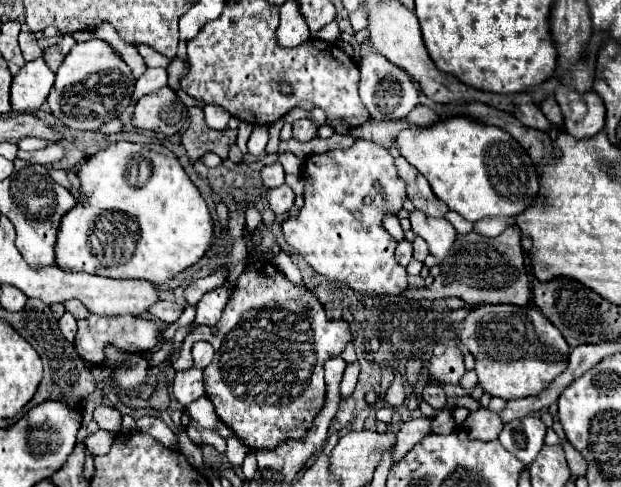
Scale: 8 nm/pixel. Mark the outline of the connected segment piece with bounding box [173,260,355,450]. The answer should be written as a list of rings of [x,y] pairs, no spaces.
[[[253,260],[233,286],[223,316],[215,328],[197,326],[185,338],[179,358],[173,362],[175,370],[193,366],[191,348],[199,340],[205,340],[215,348],[215,358],[205,368],[205,392],[213,402],[219,420],[225,422],[245,446],[253,450],[273,450],[285,440],[303,440],[307,436],[315,416],[325,404],[323,364],[329,358],[339,356],[349,342],[355,342],[355,334],[345,320],[329,320],[319,298],[303,282],[293,284],[271,262]]]

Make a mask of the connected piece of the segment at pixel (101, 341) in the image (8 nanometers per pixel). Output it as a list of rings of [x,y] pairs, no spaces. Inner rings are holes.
[[[91,316],[79,322],[79,332],[75,336],[75,348],[87,366],[101,364],[105,360],[105,346],[113,346],[119,352],[143,352],[159,344],[159,328],[151,320],[135,316]]]

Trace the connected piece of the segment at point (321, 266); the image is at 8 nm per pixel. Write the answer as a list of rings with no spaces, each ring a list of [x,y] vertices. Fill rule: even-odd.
[[[355,140],[349,150],[329,150],[323,154],[309,156],[303,164],[301,178],[305,182],[305,204],[297,216],[289,216],[283,222],[285,240],[301,254],[311,268],[323,274],[329,280],[339,280],[347,284],[351,290],[363,296],[399,296],[407,288],[407,272],[395,260],[397,242],[383,228],[383,216],[387,212],[397,214],[403,208],[405,182],[397,176],[397,168],[393,164],[393,156],[387,148],[381,148],[367,140]],[[373,182],[381,184],[381,190],[373,186]],[[365,198],[371,198],[371,204],[365,204]]]

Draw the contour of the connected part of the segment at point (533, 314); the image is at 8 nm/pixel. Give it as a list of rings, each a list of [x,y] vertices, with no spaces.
[[[477,306],[461,322],[461,342],[477,360],[475,372],[481,388],[503,400],[541,394],[567,368],[571,352],[561,332],[533,306]]]

